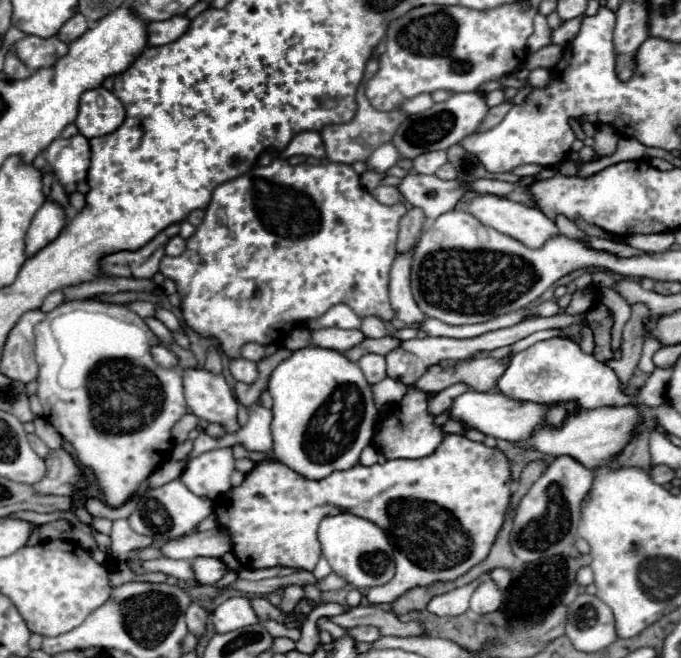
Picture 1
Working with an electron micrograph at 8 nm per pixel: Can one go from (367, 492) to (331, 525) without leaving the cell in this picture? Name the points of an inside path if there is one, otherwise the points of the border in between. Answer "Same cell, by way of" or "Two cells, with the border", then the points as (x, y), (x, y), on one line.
Two cells, with the border (321, 557), (321, 546), (317, 531), (323, 517), (335, 516), (340, 512), (350, 512), (350, 514), (374, 521), (374, 524), (380, 526), (384, 531)

